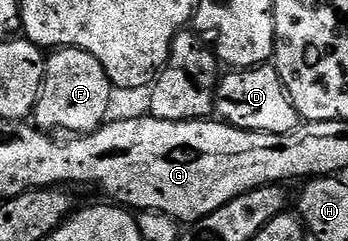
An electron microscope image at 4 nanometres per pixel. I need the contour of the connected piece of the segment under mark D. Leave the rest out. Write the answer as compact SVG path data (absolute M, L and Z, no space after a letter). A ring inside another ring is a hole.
M266 64L247 70L234 69L226 74L229 75L226 78L224 75L217 83L215 110L230 126L268 134L291 132L298 126L297 109L293 107L293 101L289 99L285 87L281 85L281 77L276 66Z

